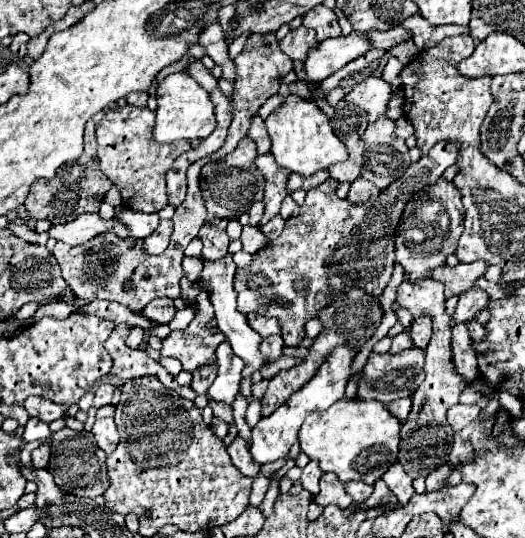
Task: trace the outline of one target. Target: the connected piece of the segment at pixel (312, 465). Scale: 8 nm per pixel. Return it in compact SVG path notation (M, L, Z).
M311 460L305 468L303 468L303 474L301 474L301 484L305 490L311 492L311 496L319 494L319 478L323 476L323 472L319 470L319 464L315 460Z

